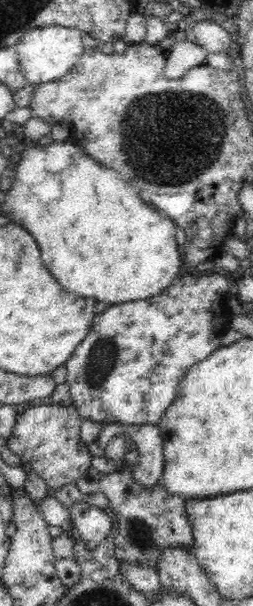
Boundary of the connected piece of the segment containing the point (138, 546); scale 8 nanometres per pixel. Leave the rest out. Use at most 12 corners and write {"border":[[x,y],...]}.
{"border":[[132,467],[90,468],[75,483],[118,517],[117,561],[156,568],[166,546],[191,551],[185,501]]}

